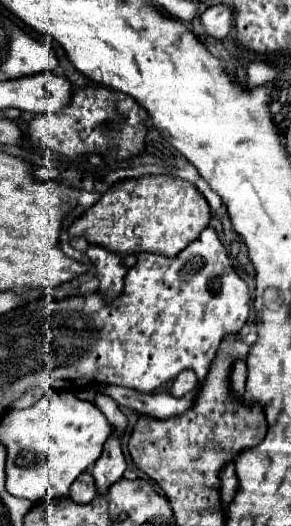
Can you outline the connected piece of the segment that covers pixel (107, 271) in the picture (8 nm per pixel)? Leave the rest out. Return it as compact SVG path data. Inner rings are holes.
M91 244L87 250L93 266L97 268L99 278L99 294L105 298L113 298L123 290L123 278L127 274L127 266L123 264L123 256L113 254L101 246Z

